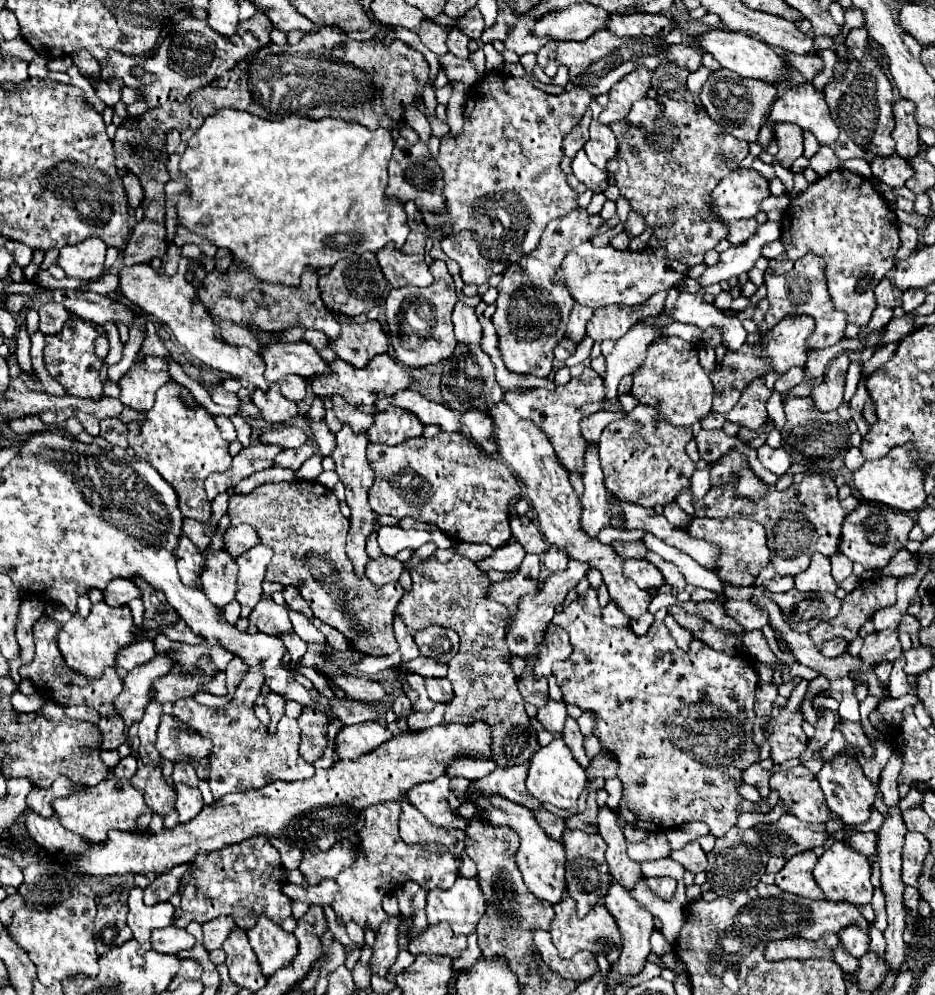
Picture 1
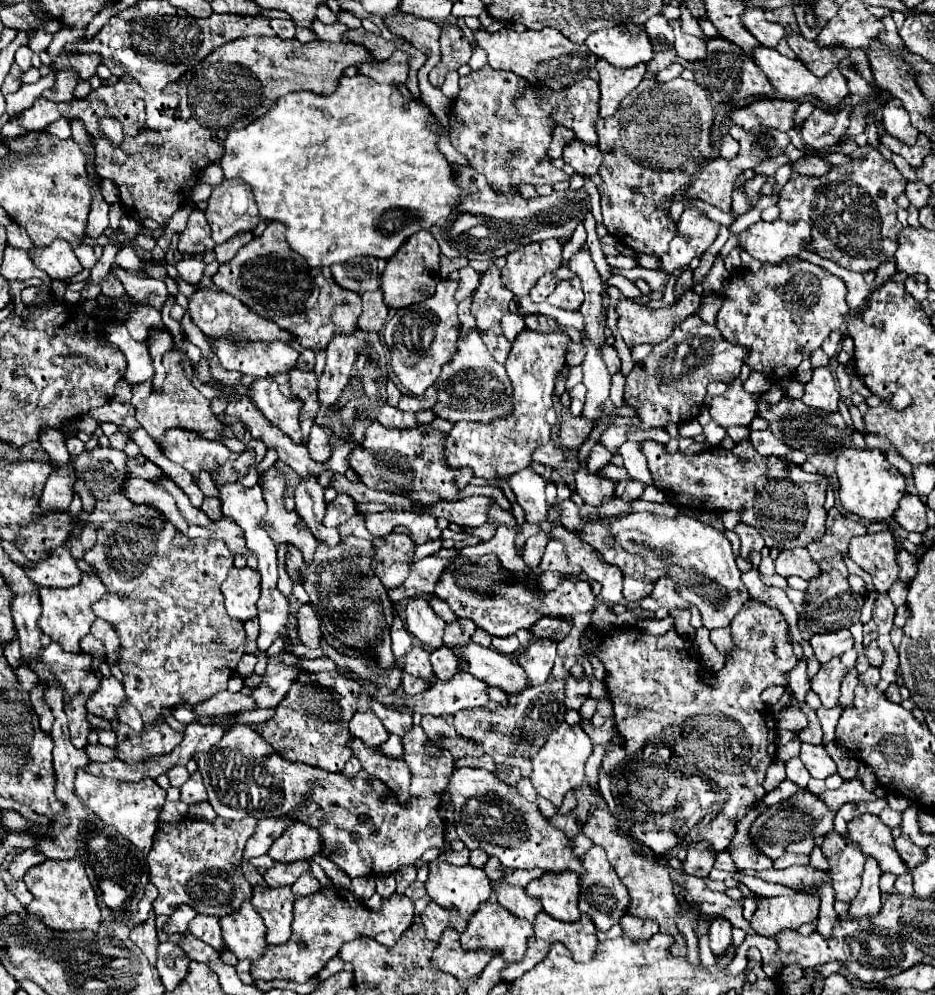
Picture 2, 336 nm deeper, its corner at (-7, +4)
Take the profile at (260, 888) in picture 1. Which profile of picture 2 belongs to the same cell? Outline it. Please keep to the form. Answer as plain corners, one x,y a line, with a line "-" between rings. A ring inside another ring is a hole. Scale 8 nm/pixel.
217,817
215,821
191,821
181,819
175,823
163,823
159,835
153,841
153,847
147,855
149,865
149,881
159,889
159,897
153,903
155,915
171,915
179,905
191,905
201,915
215,915
225,917
235,913
243,901
251,901
253,887
243,877
241,865
243,865
243,847
257,831
257,819
245,817
243,821
225,821

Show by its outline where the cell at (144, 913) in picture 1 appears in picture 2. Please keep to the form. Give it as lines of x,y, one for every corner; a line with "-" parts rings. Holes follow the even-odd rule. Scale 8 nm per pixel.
147,919
143,923
137,923
131,929
131,941
143,951
143,955
151,961
151,965
155,965
155,959
157,959
155,953
157,953
157,945
159,945
155,921
153,919

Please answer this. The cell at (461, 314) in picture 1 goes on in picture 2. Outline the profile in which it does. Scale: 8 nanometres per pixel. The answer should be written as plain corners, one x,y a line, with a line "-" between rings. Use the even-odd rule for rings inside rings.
463,267
459,273
461,273
461,279
459,279
459,289
455,293
455,301
457,303
461,303
463,299
471,297
471,293
477,289
479,277
481,277
481,273
475,271
473,267

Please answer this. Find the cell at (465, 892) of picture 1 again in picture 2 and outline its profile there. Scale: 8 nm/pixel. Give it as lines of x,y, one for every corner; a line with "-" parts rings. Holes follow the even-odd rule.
431,861
429,867
431,867
429,879
427,879
425,887
427,887
427,895
437,905
441,905
445,909
457,909
461,917
471,917
477,913
481,903
489,901
491,883
489,883
487,875
483,873
483,869
473,867
473,865
457,867
457,865
449,865
449,863
441,863
441,861

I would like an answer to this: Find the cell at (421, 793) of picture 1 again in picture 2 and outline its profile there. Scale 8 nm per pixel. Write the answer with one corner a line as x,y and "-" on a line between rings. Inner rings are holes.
453,769
451,783
451,805
455,809
455,825
459,839
471,851
481,847
489,855
497,857
505,867
511,869
545,869
549,873
577,871
583,875
581,861
571,851
571,839
561,831
553,829
541,815
539,807
523,799
515,787
507,787
485,769

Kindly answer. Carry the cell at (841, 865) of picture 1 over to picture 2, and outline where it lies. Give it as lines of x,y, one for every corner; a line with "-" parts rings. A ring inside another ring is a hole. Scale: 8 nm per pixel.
861,815
849,821
849,841
855,843
865,857
873,857
879,863
881,873
893,873
903,875
907,873
907,867
903,867
903,861
899,859
895,847
891,829
881,823
877,815

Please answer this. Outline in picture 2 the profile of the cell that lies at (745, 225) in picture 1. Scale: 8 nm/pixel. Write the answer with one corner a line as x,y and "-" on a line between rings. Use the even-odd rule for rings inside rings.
781,219
757,221
749,229
737,233
737,239
739,239
739,249
747,251
753,259
757,259
761,263
765,263
765,261
781,263
787,257
797,257
797,253
801,251
801,245
811,239
811,227
807,223
791,225
791,223
785,223

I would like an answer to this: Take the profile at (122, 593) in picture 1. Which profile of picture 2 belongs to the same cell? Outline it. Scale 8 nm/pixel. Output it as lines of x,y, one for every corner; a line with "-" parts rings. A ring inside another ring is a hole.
63,545
57,547
47,561
39,561
27,575
43,587
73,587
81,583
81,569

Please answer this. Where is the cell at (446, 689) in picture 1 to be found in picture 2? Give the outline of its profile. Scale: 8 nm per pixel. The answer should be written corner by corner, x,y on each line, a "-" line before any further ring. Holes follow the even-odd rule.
413,647
407,655
405,655
405,667
403,667
409,675
413,677
421,677
425,681
433,681
435,673
431,669
431,661
429,661
429,653
421,647

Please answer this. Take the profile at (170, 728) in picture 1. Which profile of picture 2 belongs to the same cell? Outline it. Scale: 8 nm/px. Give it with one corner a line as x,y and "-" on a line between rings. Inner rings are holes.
233,725
225,731
223,739
209,751
209,753
197,753
195,761
199,765
199,773
203,775
203,783
209,791
209,803
213,805
215,813
223,819
241,819
243,813
249,811
267,811
271,815
291,815
297,817
303,823
311,823
311,827
319,829
323,835
323,857
333,861
337,867
341,867
351,879
365,877
365,875
381,875
381,873
393,873
399,867
415,865
415,861
431,847
443,847
445,843
445,823
437,815
437,807
441,803
441,795
445,793
449,785
449,777
453,771
453,757
447,749
439,751
439,757
429,755
429,741
425,731
415,725
405,737
405,763
409,765
413,773
411,781
411,805
409,809
399,807
399,801
395,799
393,791
387,789
379,779
373,775
365,775
365,771
359,771
353,781
345,781
341,773
329,773
319,771
319,767
303,765
299,761
291,763
283,757
279,757
269,743
263,741
263,737
253,731
249,725
-
307,799
307,805
301,809
301,813
295,813
293,809

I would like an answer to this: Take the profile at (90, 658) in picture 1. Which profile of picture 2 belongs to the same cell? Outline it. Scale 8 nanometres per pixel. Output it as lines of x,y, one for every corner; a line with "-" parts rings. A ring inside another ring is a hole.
83,573
83,583
79,583
79,587
69,587
69,589
53,589
53,587
41,587
39,595
41,595
41,619
39,619
39,627
43,633
47,633
53,641
57,641
65,651
69,653
81,653
79,641
89,635
91,623
95,621
95,613
91,609
91,605
95,601
99,601
105,593
105,585
101,579

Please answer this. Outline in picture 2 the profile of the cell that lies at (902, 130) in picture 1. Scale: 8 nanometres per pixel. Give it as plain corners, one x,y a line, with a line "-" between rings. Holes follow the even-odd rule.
891,99
883,105
883,127
889,131
889,135
907,145
915,143
915,139
919,137
919,131
911,125
909,115
899,99

